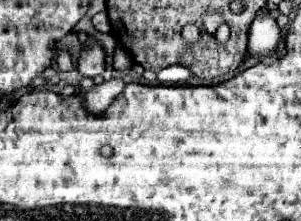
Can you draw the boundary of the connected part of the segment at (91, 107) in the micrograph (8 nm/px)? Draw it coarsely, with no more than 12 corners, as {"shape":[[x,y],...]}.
{"shape":[[111,78],[79,90],[83,108],[101,114],[125,88],[123,80]]}

